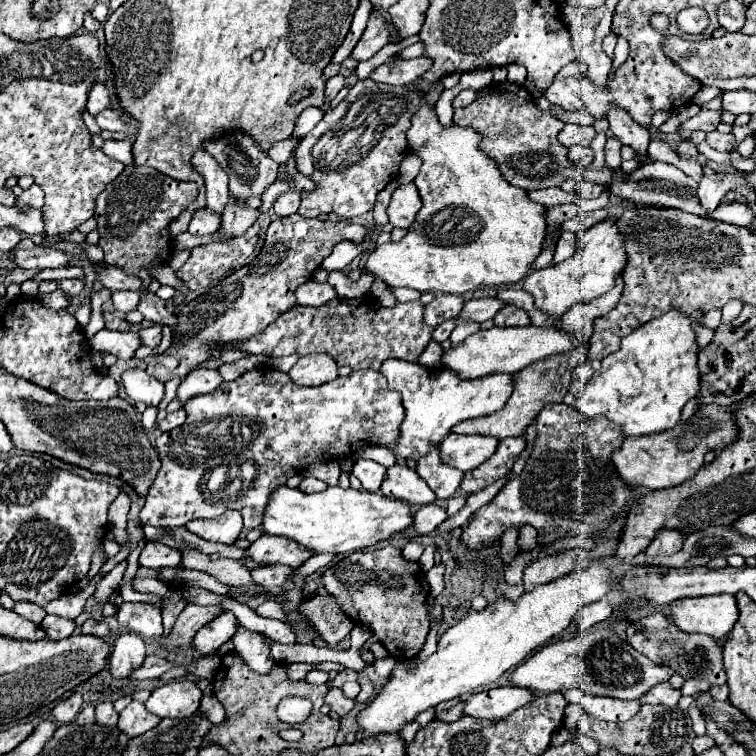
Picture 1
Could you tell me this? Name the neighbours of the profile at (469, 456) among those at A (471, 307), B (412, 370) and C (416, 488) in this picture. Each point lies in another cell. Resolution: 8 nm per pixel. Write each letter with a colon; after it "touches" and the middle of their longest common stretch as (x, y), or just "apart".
A: apart
B: touches (444, 438)
C: apart

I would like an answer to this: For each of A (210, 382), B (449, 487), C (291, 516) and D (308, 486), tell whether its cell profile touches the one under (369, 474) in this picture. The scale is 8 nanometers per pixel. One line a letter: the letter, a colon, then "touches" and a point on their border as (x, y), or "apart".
A: apart
B: apart
C: touches (370, 491)
D: apart

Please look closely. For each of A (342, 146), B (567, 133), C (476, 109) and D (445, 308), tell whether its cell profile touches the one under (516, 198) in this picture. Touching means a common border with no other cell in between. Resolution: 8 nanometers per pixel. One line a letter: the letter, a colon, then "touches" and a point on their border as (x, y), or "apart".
A: touches (410, 122)
B: apart
C: touches (489, 155)
D: touches (447, 293)

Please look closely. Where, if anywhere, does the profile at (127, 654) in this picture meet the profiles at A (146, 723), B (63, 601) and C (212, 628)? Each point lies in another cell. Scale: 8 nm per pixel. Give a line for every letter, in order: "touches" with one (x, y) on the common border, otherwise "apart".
A: apart
B: apart
C: apart

